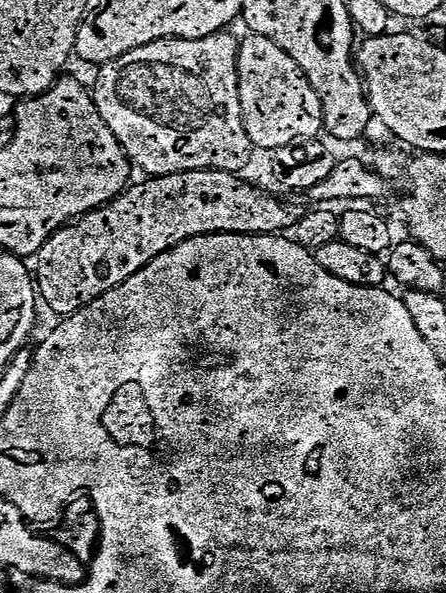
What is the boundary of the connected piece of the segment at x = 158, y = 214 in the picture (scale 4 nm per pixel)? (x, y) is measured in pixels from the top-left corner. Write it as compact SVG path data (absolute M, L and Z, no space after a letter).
M183 170L153 176L142 186L130 185L124 194L114 198L108 206L93 210L78 218L63 230L57 231L35 255L35 285L39 298L54 310L57 316L76 314L91 305L99 296L123 284L160 254L167 254L179 244L204 234L280 234L292 231L302 218L303 210L244 182L244 177L229 174L226 170Z

